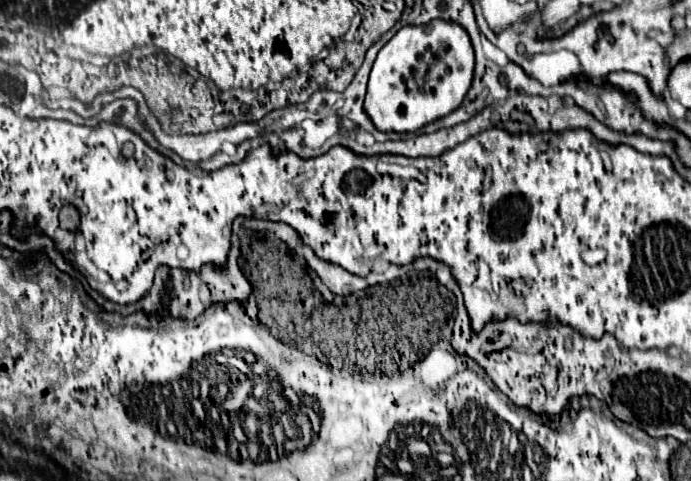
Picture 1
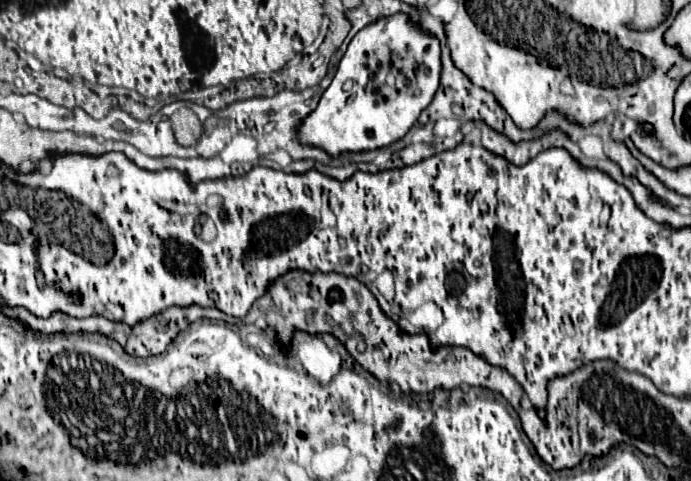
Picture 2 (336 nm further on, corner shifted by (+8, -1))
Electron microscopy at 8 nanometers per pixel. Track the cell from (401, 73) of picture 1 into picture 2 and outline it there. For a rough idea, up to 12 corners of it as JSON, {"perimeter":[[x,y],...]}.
{"perimeter":[[403,14],[351,40],[299,142],[401,140],[439,90],[441,44]]}

